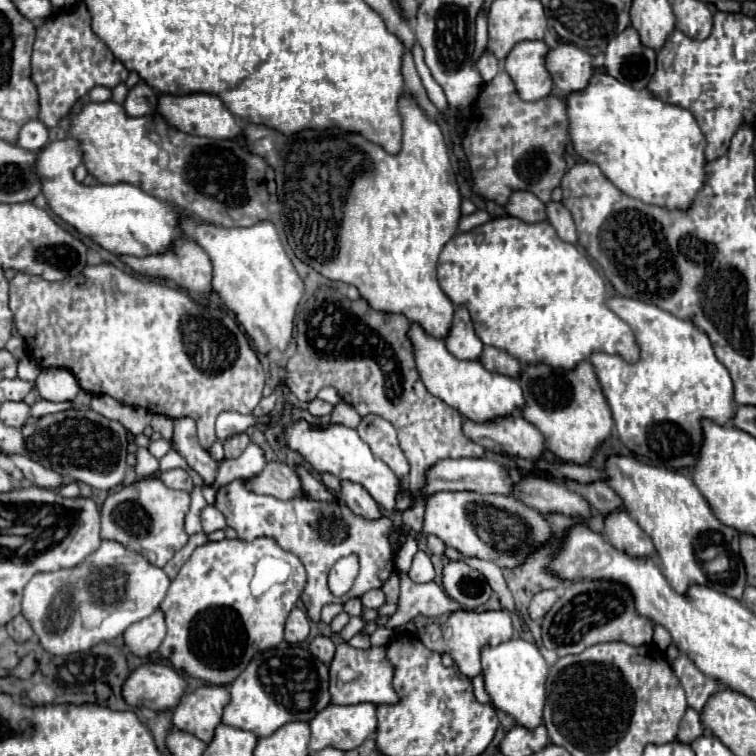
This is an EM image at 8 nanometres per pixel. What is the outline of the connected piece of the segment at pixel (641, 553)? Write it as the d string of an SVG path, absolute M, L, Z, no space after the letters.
M614 513L614 517L606 517L606 541L634 559L658 557L650 537L646 537L628 513Z

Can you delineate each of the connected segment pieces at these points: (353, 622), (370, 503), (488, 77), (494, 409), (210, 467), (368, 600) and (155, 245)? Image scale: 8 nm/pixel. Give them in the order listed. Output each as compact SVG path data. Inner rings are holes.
M350 617L350 623L348 623L348 625L342 629L342 633L340 633L342 639L344 639L344 641L350 641L364 625L366 625L366 621L364 621L362 617Z
M340 481L340 495L344 499L346 505L350 505L350 509L354 513L358 513L360 517L366 517L366 519L374 519L374 517L380 517L380 509L378 509L378 503L370 497L370 493L358 485L358 483L352 483L352 481Z
M488 51L478 59L476 67L478 67L478 71L480 71L480 75L482 75L482 79L484 79L486 83L490 83L490 81L496 77L498 69L500 69L498 59L496 59L492 53L488 53Z
M410 325L410 339L414 345L414 355L416 355L416 367L418 373L426 385L426 389L448 403L450 407L458 409L462 417L476 421L476 423L486 423L494 421L500 417L510 417L510 415L520 415L526 399L524 393L518 385L518 381L510 377L502 377L498 373L490 373L484 369L480 361L458 361L444 345L442 339L434 339L426 335L418 325Z
M190 417L174 419L174 435L172 435L172 447L188 461L192 469L196 469L208 485L214 483L218 463L208 455L206 449L200 447L196 423Z
M372 589L372 591L364 593L360 597L360 601L366 609L378 609L378 607L384 605L384 593L382 593L382 589Z
M72 137L54 141L38 153L38 175L42 177L42 193L50 209L72 225L78 233L94 239L100 247L114 255L160 255L172 249L176 239L186 239L182 223L188 219L178 207L148 195L134 185L96 184L87 186L74 179L74 170L82 163L80 143Z

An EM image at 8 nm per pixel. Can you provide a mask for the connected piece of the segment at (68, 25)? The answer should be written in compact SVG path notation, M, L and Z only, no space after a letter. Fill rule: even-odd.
M80 1L74 9L56 13L38 25L32 53L32 81L40 95L38 119L46 127L56 127L70 113L72 105L84 99L96 85L114 89L128 77L128 69L92 33L90 21L90 11L86 3Z

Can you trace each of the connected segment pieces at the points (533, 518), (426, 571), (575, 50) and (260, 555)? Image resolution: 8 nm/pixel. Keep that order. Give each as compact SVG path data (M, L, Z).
M442 491L426 501L424 533L440 537L462 555L492 561L502 569L514 569L552 539L552 525L542 513L510 495Z
M418 551L418 553L416 553L408 577L410 577L414 583L428 583L428 581L434 579L432 561L430 561L430 557L428 557L424 551Z
M560 43L550 51L550 75L554 77L554 85L566 95L586 89L594 71L592 55L576 45Z
M224 539L218 543L206 543L198 547L188 563L178 571L172 581L168 595L160 603L160 611L166 619L166 639L158 647L158 653L168 659L174 669L186 673L188 677L202 679L210 685L230 685L250 659L278 645L284 637L284 623L304 593L306 569L302 561L284 549L280 549L272 539L256 539L252 543L240 539Z

